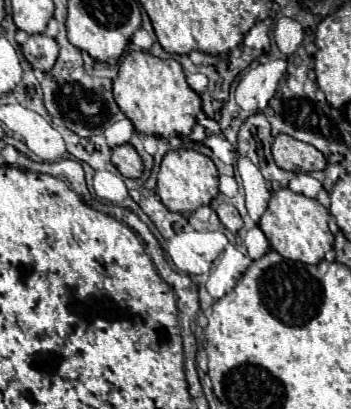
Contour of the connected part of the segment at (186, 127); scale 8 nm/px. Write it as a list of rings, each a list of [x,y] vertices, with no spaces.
[[[130,50],[122,58],[118,76],[114,78],[114,100],[132,120],[138,132],[156,134],[162,138],[188,136],[196,124],[196,116],[202,112],[202,100],[186,84],[184,68],[180,62],[174,58],[162,60],[142,50]]]

